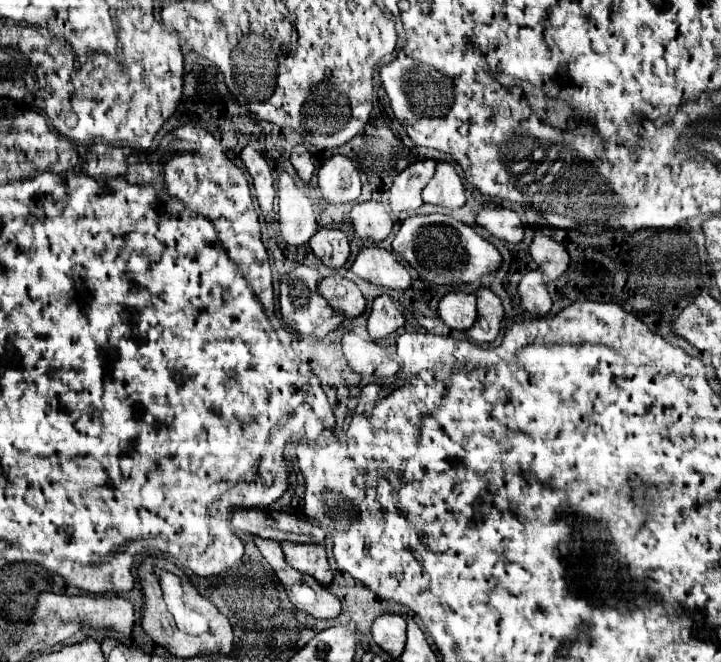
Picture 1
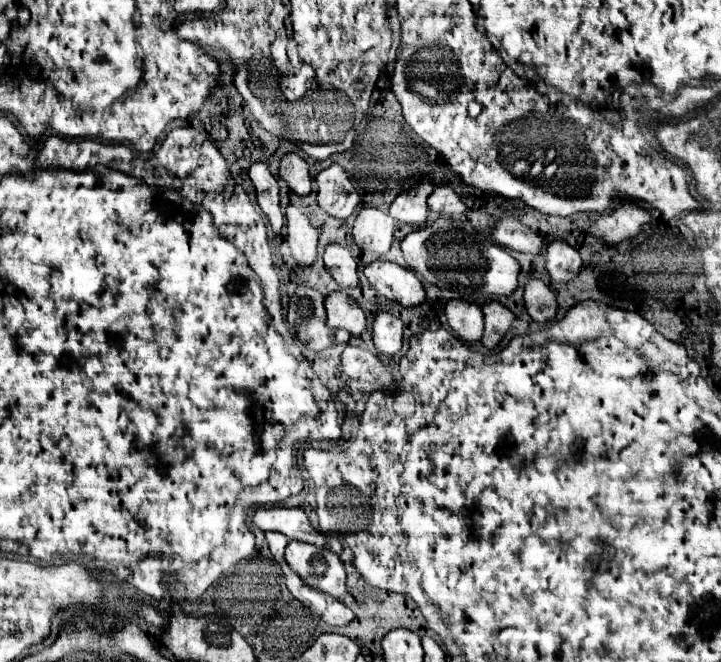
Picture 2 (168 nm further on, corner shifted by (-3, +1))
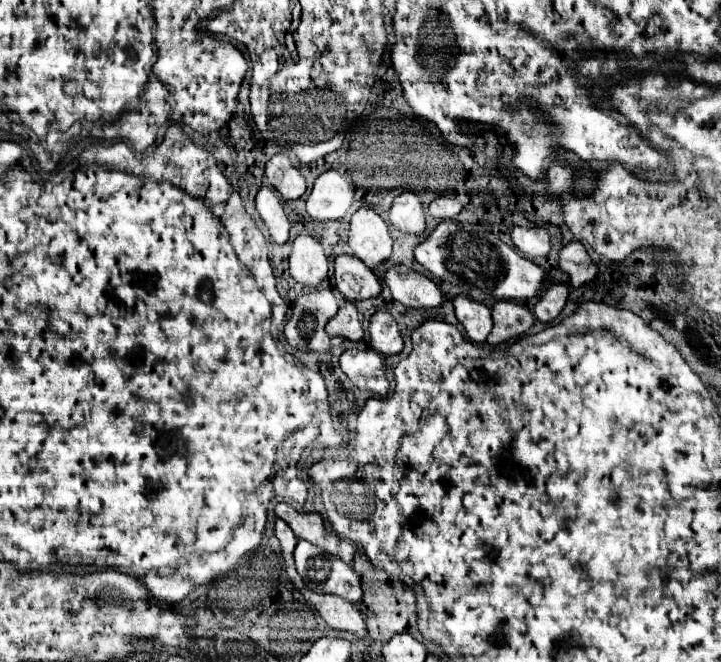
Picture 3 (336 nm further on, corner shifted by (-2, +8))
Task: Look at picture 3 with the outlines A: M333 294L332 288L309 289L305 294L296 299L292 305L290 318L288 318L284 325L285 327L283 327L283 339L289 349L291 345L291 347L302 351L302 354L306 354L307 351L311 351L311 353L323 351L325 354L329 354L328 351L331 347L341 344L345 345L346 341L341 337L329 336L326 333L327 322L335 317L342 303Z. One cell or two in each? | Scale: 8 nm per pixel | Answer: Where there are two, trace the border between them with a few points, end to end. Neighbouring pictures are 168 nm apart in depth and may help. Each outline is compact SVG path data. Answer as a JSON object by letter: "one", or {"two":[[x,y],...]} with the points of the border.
{"A":"one"}

